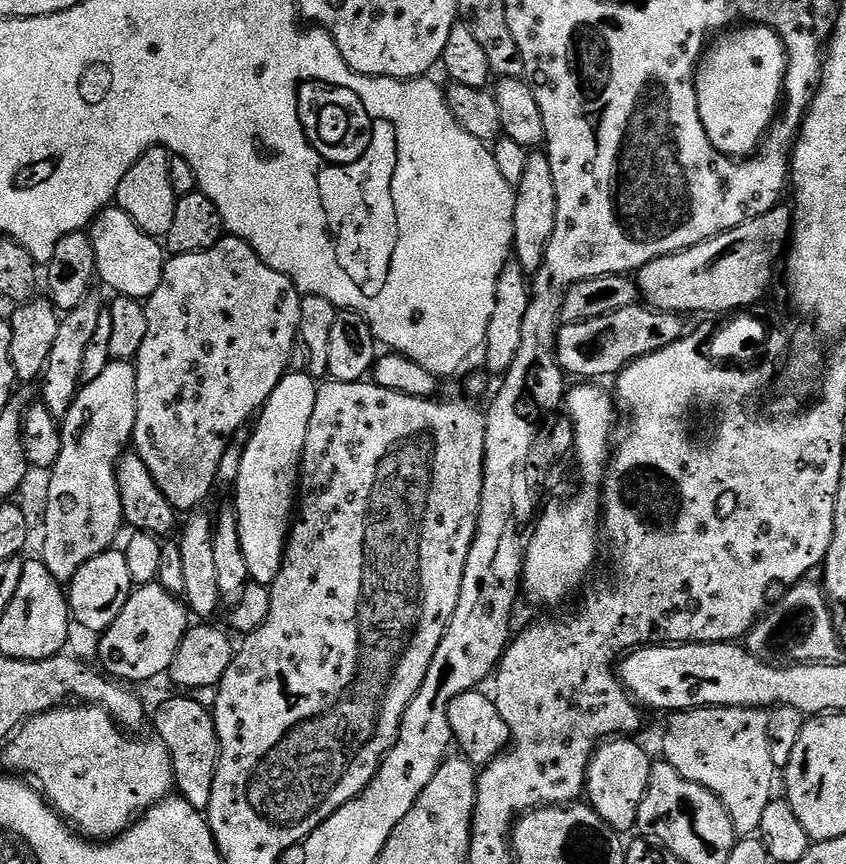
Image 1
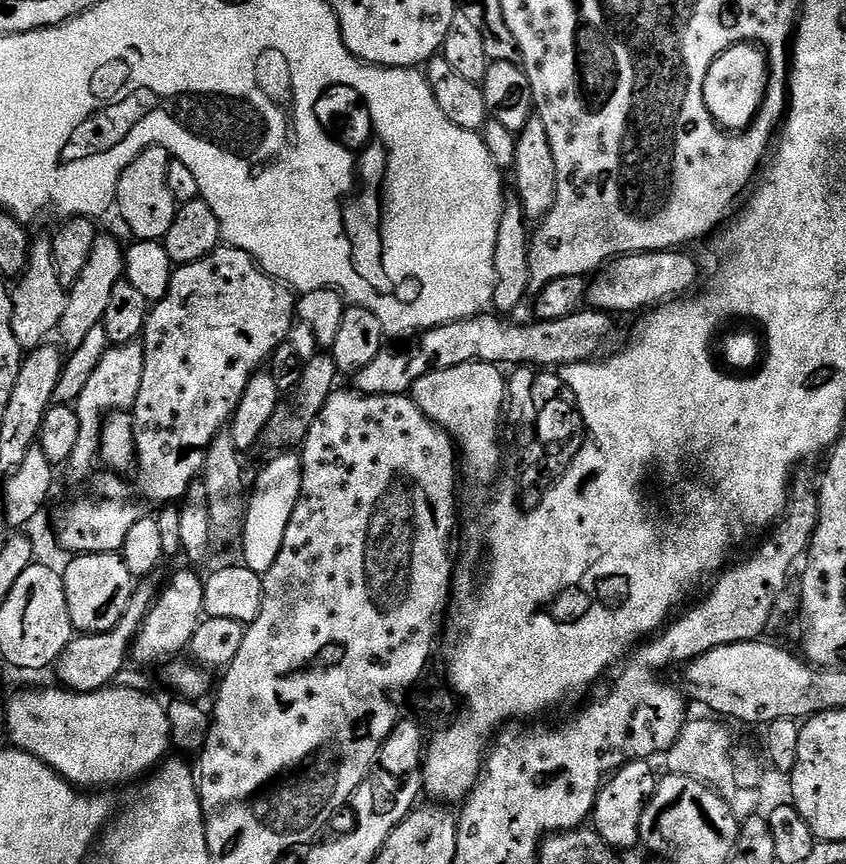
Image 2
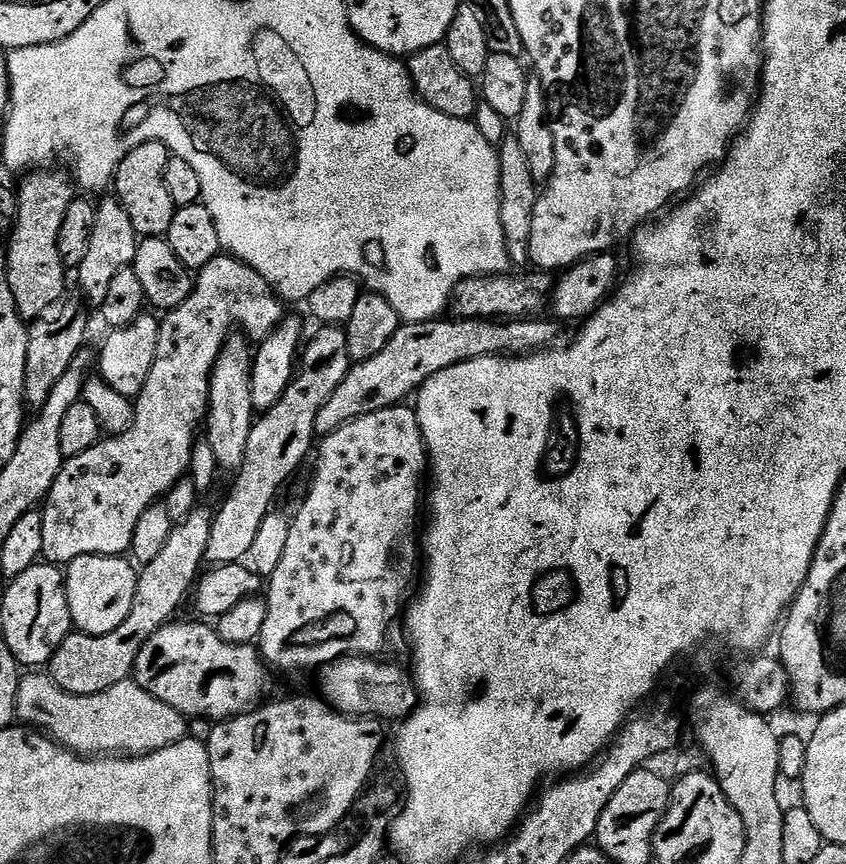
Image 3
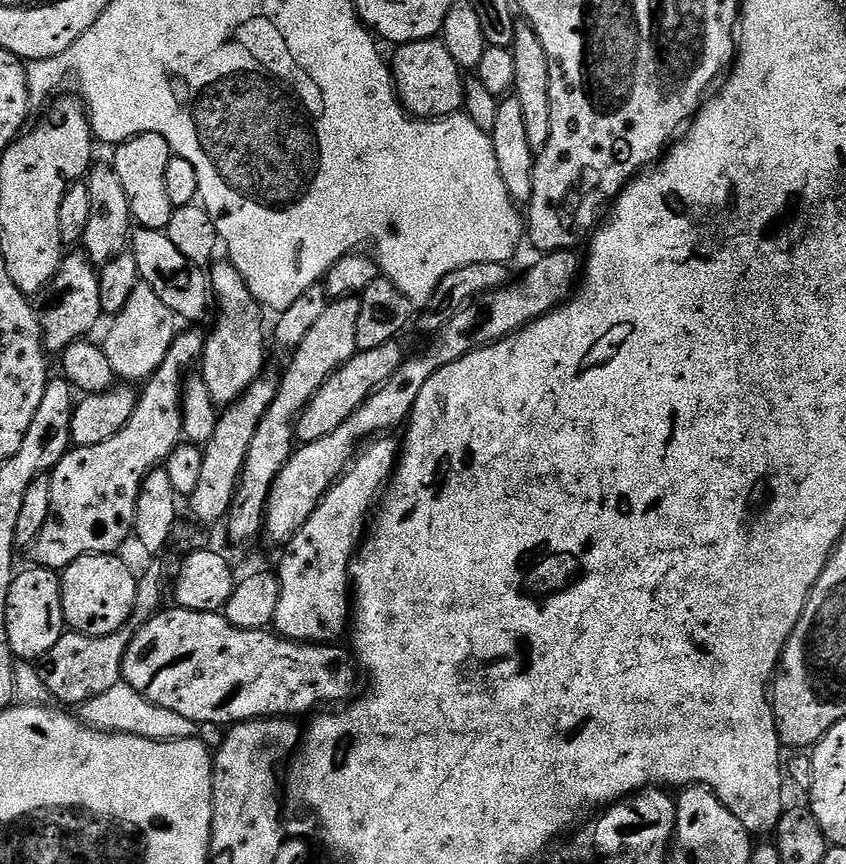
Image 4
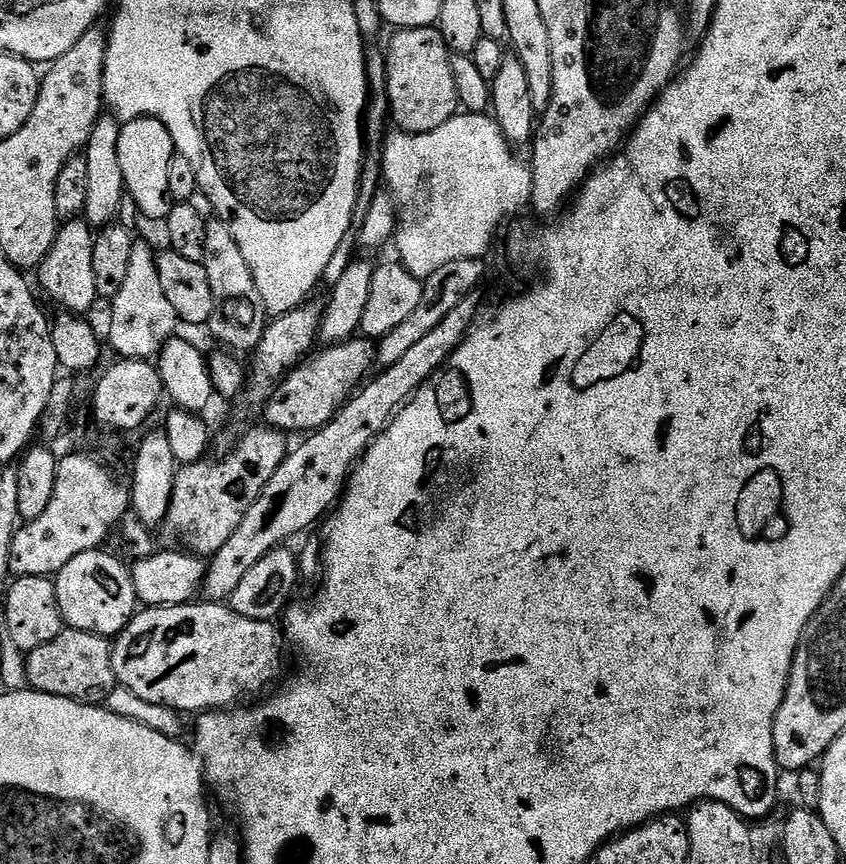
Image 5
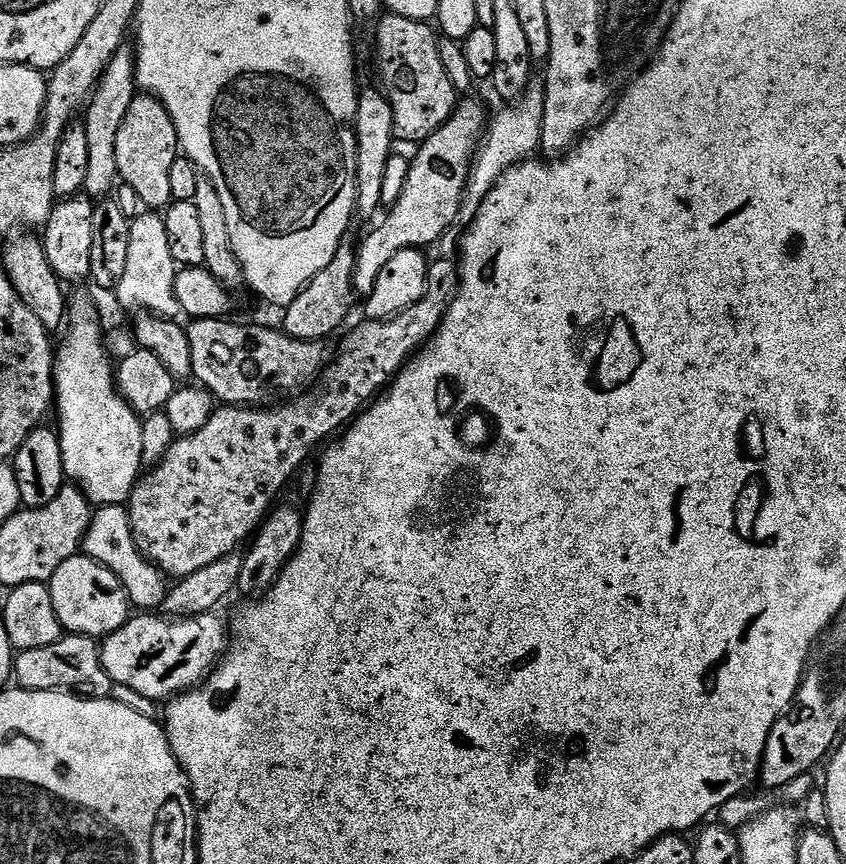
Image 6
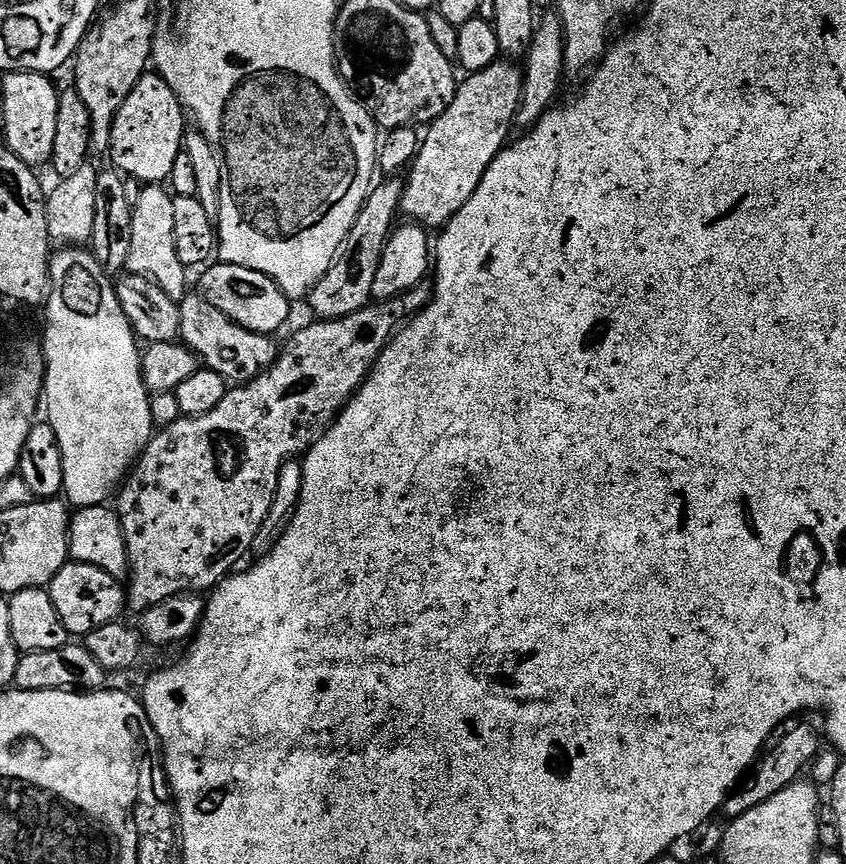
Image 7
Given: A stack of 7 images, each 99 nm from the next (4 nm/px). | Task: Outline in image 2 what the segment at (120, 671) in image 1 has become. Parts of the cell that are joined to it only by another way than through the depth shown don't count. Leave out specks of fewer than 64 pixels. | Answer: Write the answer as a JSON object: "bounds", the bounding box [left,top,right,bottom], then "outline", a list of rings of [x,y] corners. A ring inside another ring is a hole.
{"bounds":[131,572,205,665],"outline":[[[176,572],[172,581],[157,595],[156,601],[148,611],[140,633],[132,641],[131,659],[137,665],[163,665],[165,662],[179,657],[180,652],[191,645],[194,630],[198,630],[201,620],[205,619],[204,610],[204,580],[196,572]]]}

